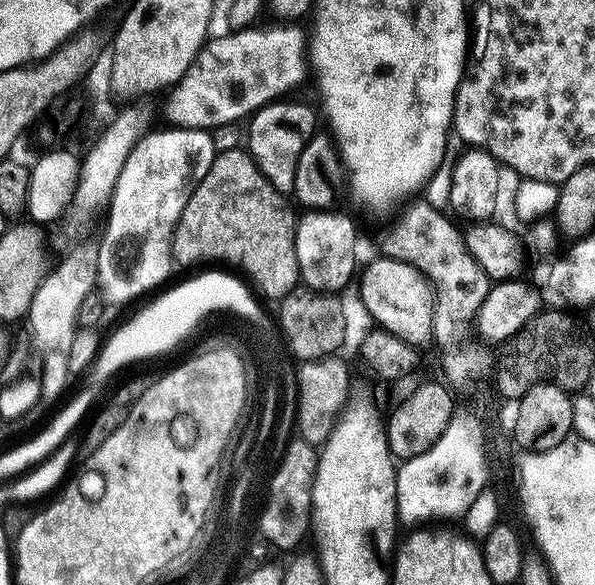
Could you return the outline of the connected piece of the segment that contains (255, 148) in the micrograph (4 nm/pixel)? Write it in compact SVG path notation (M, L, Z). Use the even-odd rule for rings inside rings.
M289 102L265 104L259 111L248 117L247 151L257 163L257 169L267 178L267 182L271 182L275 190L289 194L295 186L295 166L299 166L299 154L303 154L303 146L307 146L307 142L318 131L319 116L305 104L285 103Z

